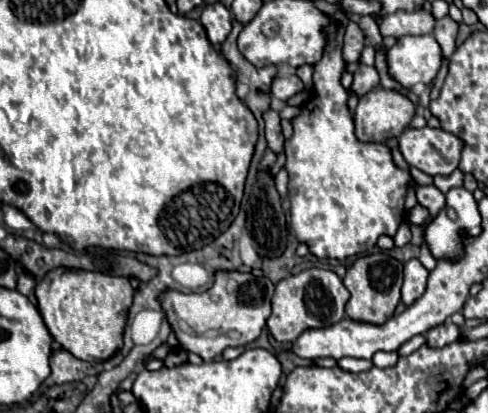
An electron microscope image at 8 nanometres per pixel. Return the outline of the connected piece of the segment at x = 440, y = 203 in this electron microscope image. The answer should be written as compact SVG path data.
M435 185L417 187L417 189L415 189L415 195L417 195L419 205L425 207L431 217L439 215L439 211L445 209L445 195L443 195Z

